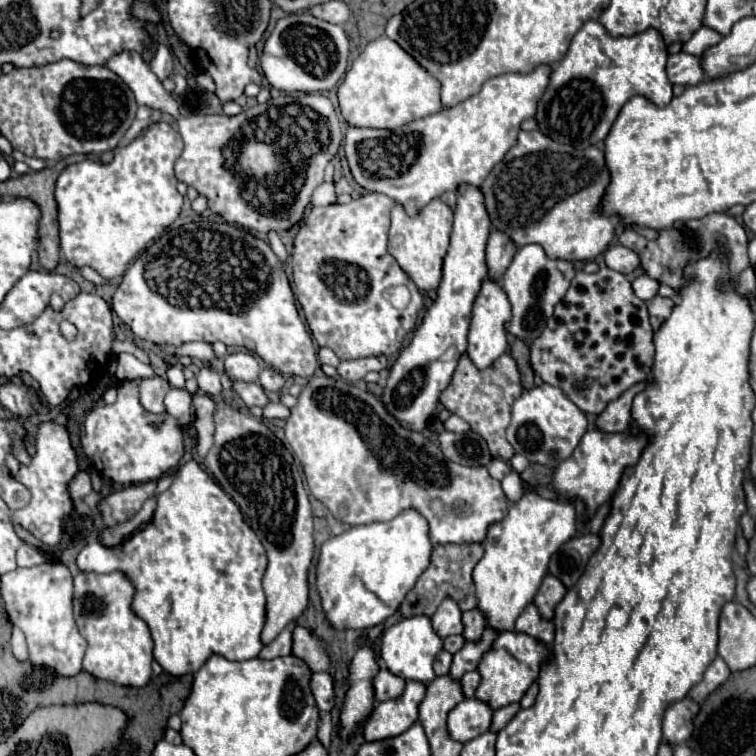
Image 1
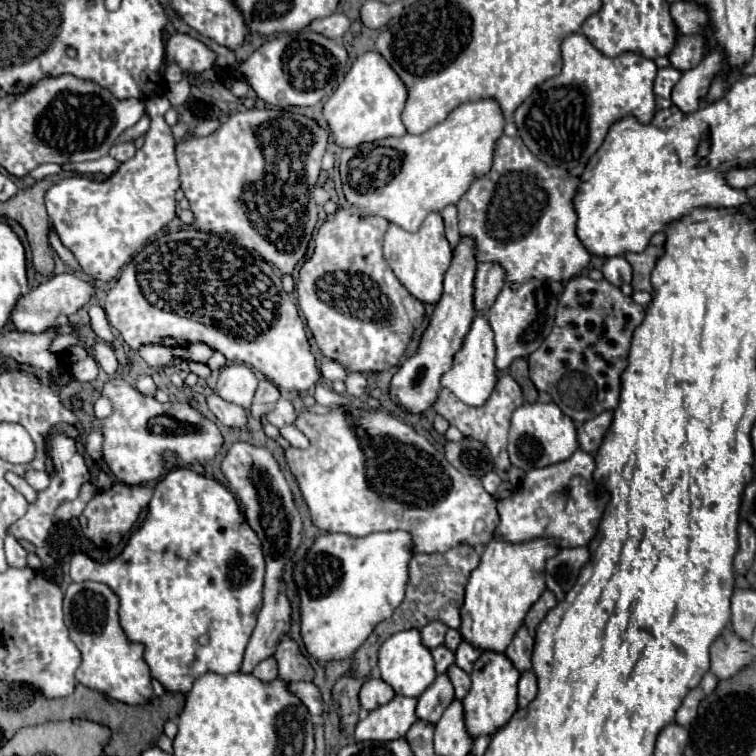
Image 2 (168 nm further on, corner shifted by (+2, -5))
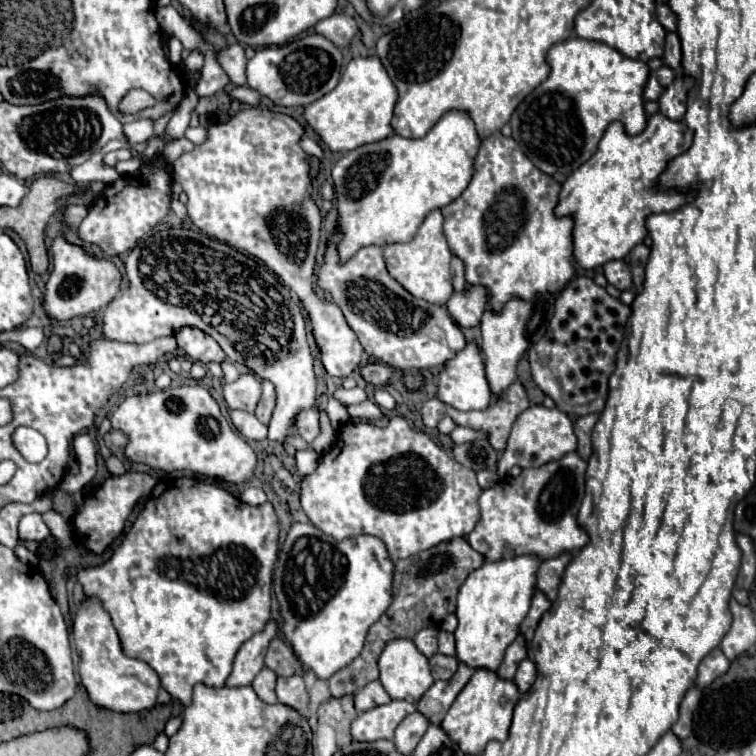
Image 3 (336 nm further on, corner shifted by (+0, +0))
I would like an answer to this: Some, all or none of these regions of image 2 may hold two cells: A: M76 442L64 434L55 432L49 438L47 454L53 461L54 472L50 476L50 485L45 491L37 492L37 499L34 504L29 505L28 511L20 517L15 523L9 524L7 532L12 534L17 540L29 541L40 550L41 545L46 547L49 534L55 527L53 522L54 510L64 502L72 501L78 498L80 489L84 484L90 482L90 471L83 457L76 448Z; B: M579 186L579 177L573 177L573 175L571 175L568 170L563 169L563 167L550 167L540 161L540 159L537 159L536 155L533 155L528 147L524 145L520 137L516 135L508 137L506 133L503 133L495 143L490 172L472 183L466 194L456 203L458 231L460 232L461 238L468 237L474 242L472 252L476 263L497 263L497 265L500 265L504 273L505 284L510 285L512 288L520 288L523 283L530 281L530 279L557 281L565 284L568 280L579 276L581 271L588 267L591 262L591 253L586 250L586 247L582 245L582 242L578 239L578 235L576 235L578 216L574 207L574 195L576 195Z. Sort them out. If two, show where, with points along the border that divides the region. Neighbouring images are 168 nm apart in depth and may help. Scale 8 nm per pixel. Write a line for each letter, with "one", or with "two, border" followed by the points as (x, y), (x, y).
A: one
B: one

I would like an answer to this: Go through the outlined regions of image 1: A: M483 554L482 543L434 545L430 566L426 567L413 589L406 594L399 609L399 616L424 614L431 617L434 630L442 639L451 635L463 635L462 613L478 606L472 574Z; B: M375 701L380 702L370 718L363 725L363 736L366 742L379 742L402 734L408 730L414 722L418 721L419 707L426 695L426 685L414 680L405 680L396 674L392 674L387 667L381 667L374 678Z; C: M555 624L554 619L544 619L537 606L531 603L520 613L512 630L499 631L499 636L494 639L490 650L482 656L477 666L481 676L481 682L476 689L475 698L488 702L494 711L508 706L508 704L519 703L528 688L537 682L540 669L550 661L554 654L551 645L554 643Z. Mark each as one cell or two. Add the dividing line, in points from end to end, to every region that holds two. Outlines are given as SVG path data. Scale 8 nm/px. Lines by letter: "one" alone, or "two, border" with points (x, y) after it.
A: two, border (462, 612), (457, 604), (449, 596), (446, 596), (437, 606), (431, 617)
B: two, border (406, 680), (402, 692), (395, 699), (380, 702)
C: two, border (513, 629), (525, 632), (539, 641), (550, 645)

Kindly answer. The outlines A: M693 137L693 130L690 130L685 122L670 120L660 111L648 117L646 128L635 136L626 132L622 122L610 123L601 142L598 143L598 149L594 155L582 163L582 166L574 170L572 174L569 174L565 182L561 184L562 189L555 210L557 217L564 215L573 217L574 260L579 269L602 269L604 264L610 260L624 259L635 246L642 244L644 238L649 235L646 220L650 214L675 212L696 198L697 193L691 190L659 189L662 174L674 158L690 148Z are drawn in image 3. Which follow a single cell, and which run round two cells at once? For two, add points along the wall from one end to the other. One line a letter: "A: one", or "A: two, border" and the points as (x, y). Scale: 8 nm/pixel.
A: one

